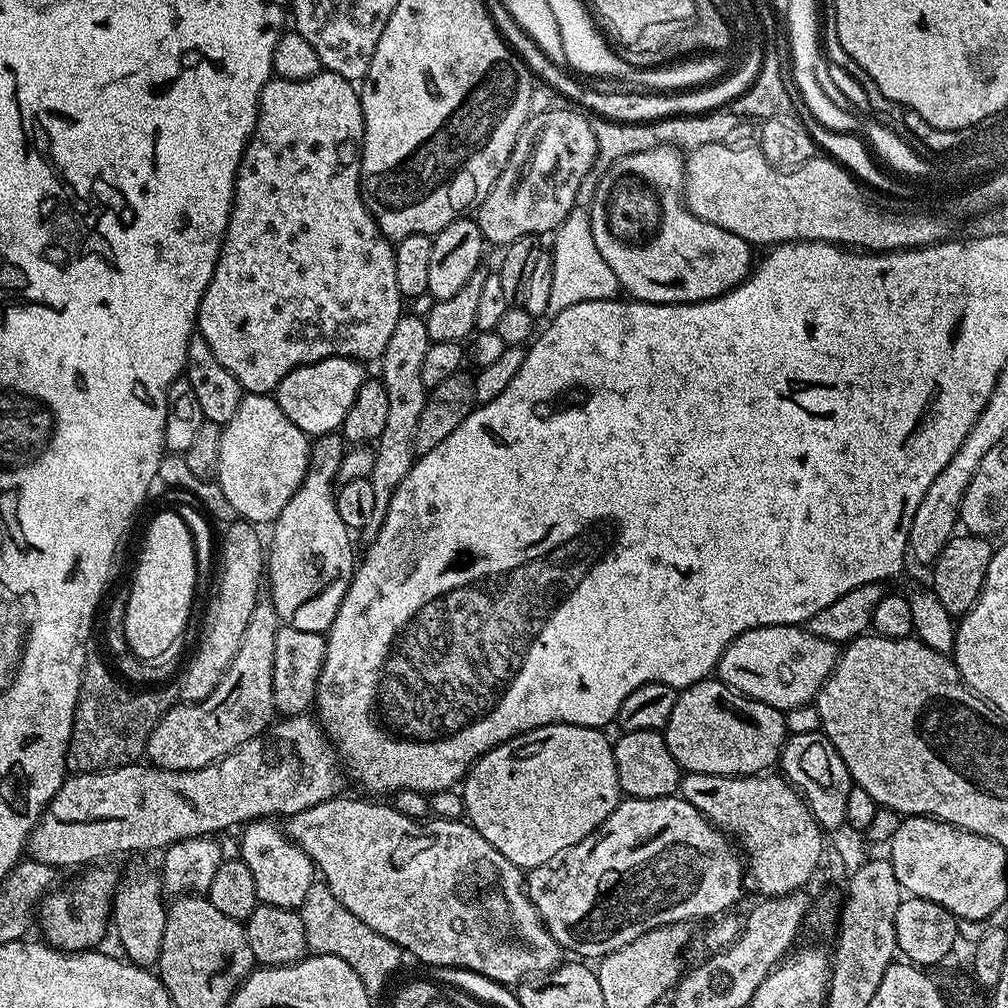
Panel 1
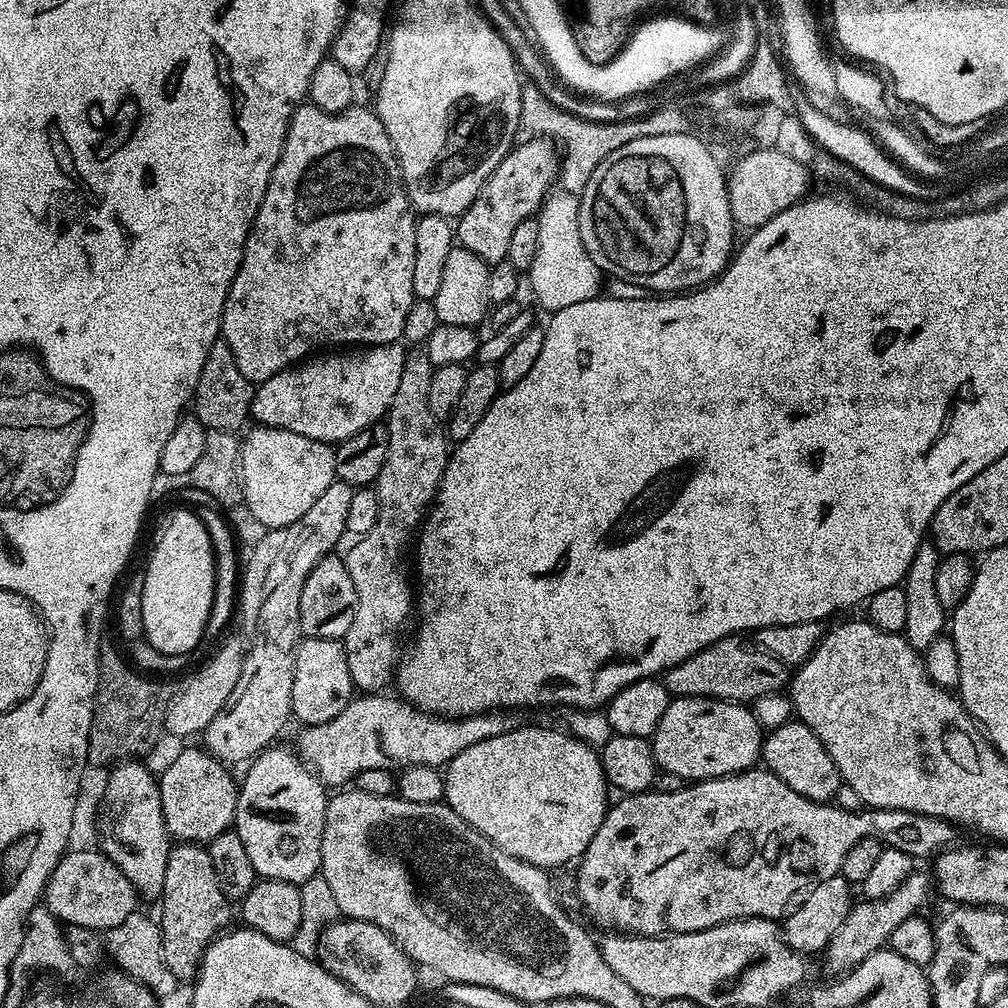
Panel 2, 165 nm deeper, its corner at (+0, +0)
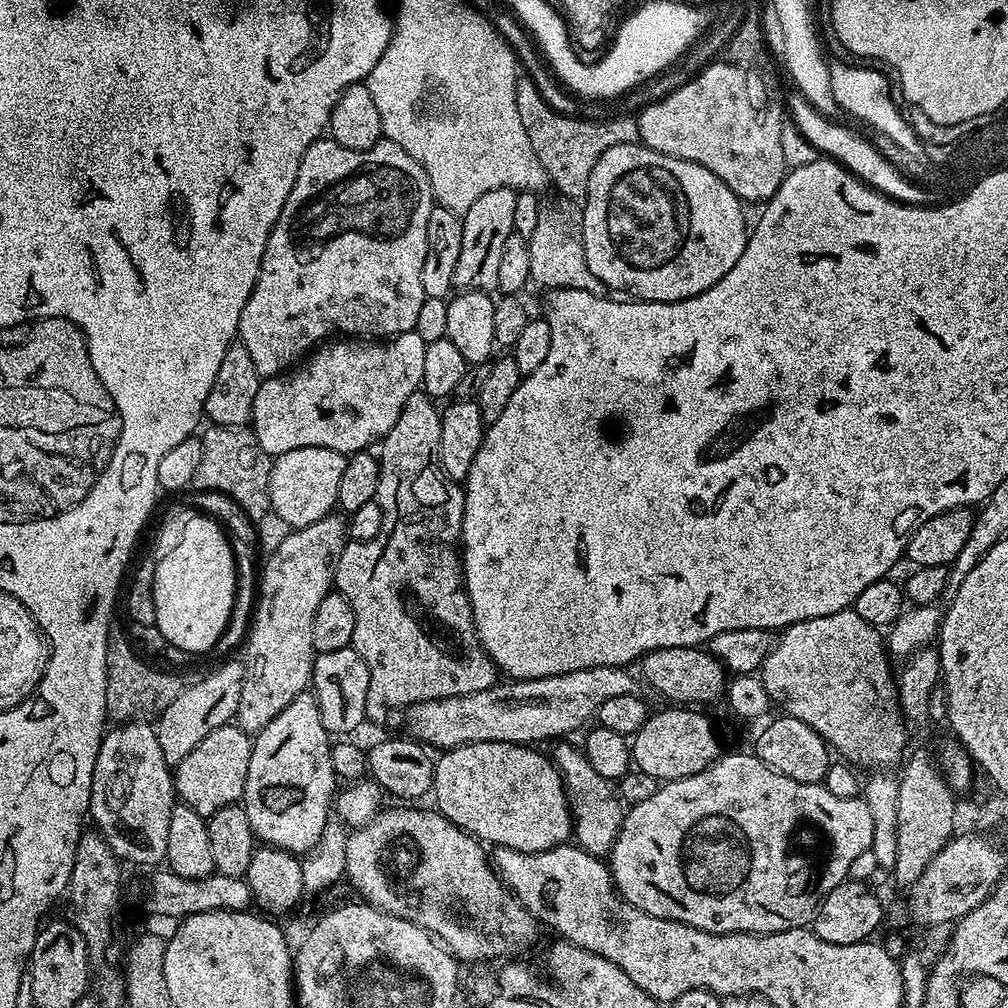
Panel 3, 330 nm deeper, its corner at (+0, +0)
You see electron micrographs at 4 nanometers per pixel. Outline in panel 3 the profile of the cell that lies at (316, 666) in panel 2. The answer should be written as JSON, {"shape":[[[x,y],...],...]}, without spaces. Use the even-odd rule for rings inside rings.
{"shape":[[[350,646],[342,650],[321,652],[312,661],[310,691],[316,697],[322,726],[330,734],[352,732],[366,720],[366,690],[370,690],[370,670]]]}

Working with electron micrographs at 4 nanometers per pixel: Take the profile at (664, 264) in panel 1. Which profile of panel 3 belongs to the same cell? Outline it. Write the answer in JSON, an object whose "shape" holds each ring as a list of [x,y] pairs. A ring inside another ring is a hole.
{"shape":[[[639,142],[614,146],[610,150],[606,150],[606,154],[602,154],[602,158],[598,158],[598,162],[590,174],[588,192],[582,201],[586,266],[590,268],[590,273],[594,278],[600,280],[605,289],[613,288],[616,291],[613,293],[627,294],[640,302],[657,300],[668,304],[672,300],[685,300],[691,296],[697,296],[710,286],[714,286],[714,282],[721,280],[730,270],[730,266],[734,266],[734,262],[738,262],[738,258],[742,258],[742,250],[746,250],[750,231],[749,221],[744,221],[744,208],[745,205],[734,194],[734,190],[730,190],[730,186],[726,186],[726,182],[722,182],[722,178],[718,178],[718,174],[706,170],[706,166],[702,166],[698,162],[674,158],[670,154],[658,154],[658,150],[650,150]]]}

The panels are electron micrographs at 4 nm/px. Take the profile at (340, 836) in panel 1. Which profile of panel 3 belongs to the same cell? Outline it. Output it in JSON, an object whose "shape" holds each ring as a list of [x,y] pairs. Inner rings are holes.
{"shape":[[[396,806],[400,808],[388,808],[376,813],[375,816],[369,818],[366,823],[353,827],[347,833],[347,840],[345,842],[345,856],[344,856],[344,876],[346,880],[356,887],[356,892],[361,901],[365,904],[371,904],[373,908],[382,910],[386,914],[394,914],[398,918],[406,918],[410,922],[414,922],[420,928],[431,932],[453,956],[457,961],[464,962],[464,960],[496,960],[501,958],[516,958],[524,952],[536,940],[536,927],[538,921],[535,916],[531,916],[527,910],[524,909],[524,903],[517,898],[515,892],[507,887],[500,878],[499,872],[496,871],[493,861],[484,851],[485,845],[477,840],[475,836],[471,836],[469,832],[464,832],[457,824],[450,823],[445,816],[440,815],[439,811],[431,810],[427,812],[426,809],[420,808],[424,806]]]}

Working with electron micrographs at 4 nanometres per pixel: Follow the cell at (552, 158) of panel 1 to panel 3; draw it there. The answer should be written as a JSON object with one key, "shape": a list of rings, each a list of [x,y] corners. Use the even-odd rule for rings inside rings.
{"shape":[[[495,188],[475,200],[470,210],[462,213],[462,251],[458,253],[458,266],[454,266],[453,289],[491,293],[498,289],[498,254],[502,242],[514,235],[515,188]]]}

